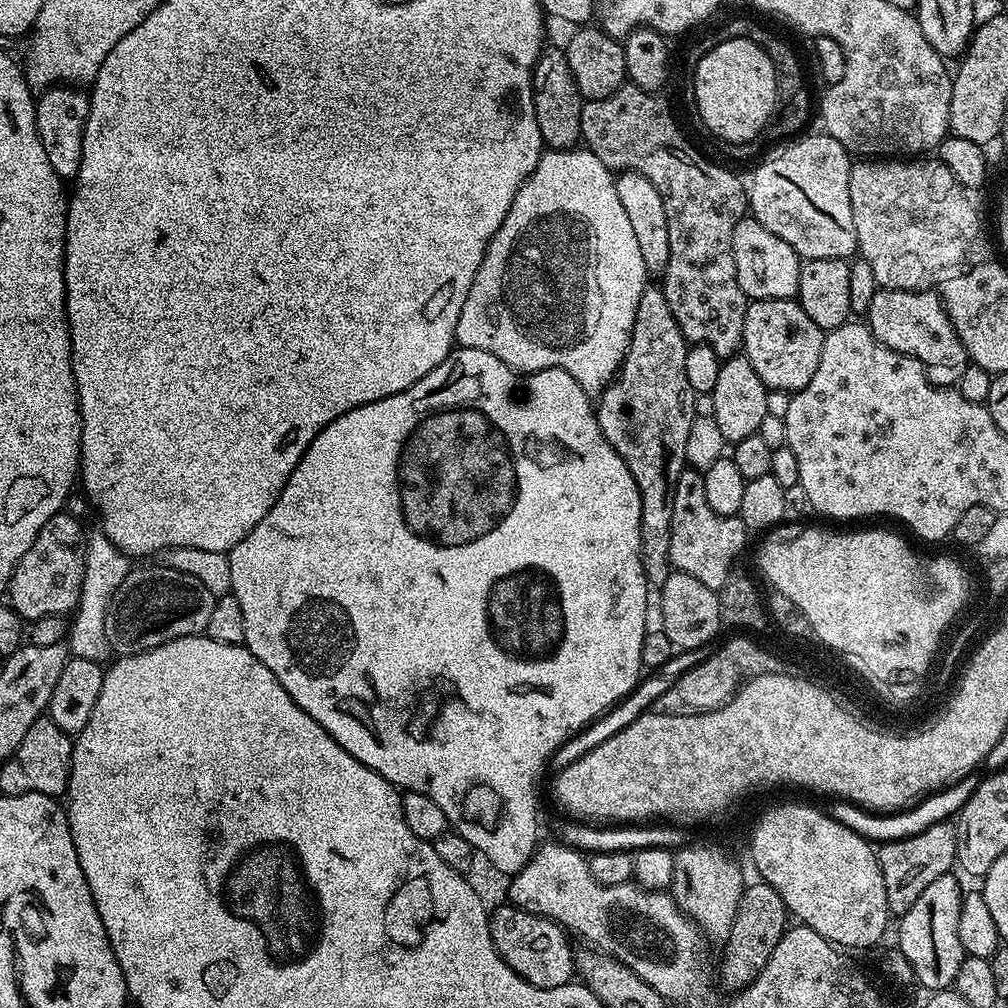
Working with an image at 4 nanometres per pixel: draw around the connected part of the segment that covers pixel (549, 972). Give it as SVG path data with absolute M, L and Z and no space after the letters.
M507 906L491 913L488 925L496 952L526 982L536 988L553 988L569 983L574 976L574 949L568 945L569 933L559 924L526 912L523 908Z

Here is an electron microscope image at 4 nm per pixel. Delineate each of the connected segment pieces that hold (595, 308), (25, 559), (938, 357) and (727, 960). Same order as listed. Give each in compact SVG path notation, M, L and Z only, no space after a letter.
M584 146L548 150L541 155L538 166L528 175L518 194L514 194L514 202L510 202L510 210L506 218L502 218L502 226L498 226L494 238L484 251L482 266L478 266L478 274L474 274L470 294L466 294L466 302L462 302L462 314L458 314L456 344L461 348L486 350L486 354L494 354L494 358L506 362L506 366L510 366L518 374L541 372L547 368L561 368L576 379L578 386L582 386L584 392L599 394L616 377L621 364L624 363L624 355L628 352L628 343L632 337L638 302L649 280L650 274L646 270L646 262L642 262L642 254L634 230L630 226L621 200L618 199L613 169L607 168L593 152L588 151Z
M61 510L42 526L38 538L22 554L22 558L16 563L16 573L10 578L6 593L7 603L24 622L33 622L47 616L63 617L71 613L80 603L80 591L82 590L82 578L84 577L84 549L86 536L84 528L72 516L67 516L67 511Z
M879 289L866 313L868 329L890 350L921 360L929 369L943 370L947 364L964 368L970 362L966 350L946 314L943 299L930 291Z
M763 882L749 883L738 902L738 910L734 922L730 926L728 939L723 941L724 958L718 962L718 980L725 984L729 993L735 994L746 988L758 978L758 974L770 962L770 954L774 954L774 946L784 937L790 924L790 913L778 890L774 890Z

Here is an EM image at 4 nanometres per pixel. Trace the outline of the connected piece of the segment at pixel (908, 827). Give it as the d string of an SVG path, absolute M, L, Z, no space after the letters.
M975 775L967 776L967 778L960 780L954 786L943 788L941 792L935 792L932 796L928 796L925 800L912 805L911 808L903 812L881 814L866 808L861 808L859 804L853 804L851 802L832 802L832 805L827 805L826 811L830 818L834 818L842 826L854 830L858 835L867 838L869 841L883 842L885 840L900 840L904 836L918 834L932 824L938 824L955 817L959 813L960 807L970 798L970 794L974 794L976 781L977 777Z

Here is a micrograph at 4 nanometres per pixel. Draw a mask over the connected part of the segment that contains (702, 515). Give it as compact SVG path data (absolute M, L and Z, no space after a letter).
M685 467L672 485L672 509L670 510L670 562L678 572L698 578L702 586L721 588L726 578L733 575L732 563L744 548L750 536L739 515L723 516L710 510L706 502L704 477L695 468Z

